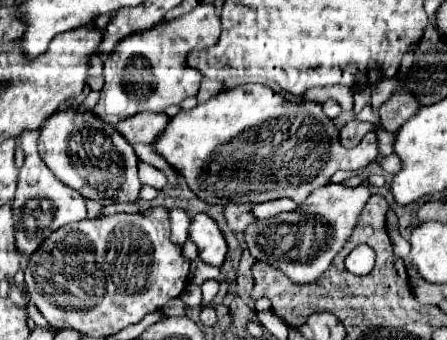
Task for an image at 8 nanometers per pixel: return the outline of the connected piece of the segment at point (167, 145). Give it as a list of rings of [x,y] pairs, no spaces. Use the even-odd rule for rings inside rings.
[[[244,85],[232,91],[222,91],[194,109],[180,111],[170,119],[170,125],[162,131],[162,137],[154,143],[154,151],[166,159],[166,163],[176,169],[188,183],[188,187],[210,205],[226,203],[264,203],[280,197],[290,197],[302,203],[314,189],[328,185],[330,177],[338,171],[356,171],[368,167],[378,153],[374,133],[366,133],[360,145],[346,149],[338,141],[338,129],[324,115],[318,103],[308,101],[288,101],[264,85]],[[224,169],[234,169],[230,175],[222,175]],[[246,177],[246,183],[240,181]]]

